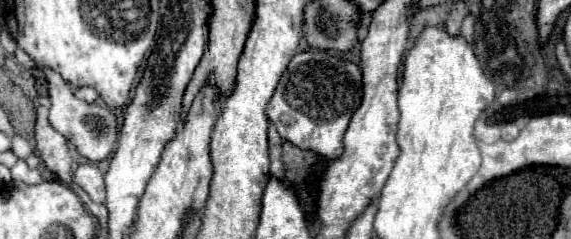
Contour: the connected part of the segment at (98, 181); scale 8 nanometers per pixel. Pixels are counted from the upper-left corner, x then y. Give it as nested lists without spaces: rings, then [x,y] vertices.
[[[83,163],[77,167],[73,181],[87,191],[87,195],[95,201],[95,203],[103,203],[105,201],[105,183],[103,183],[103,173],[97,169],[97,165],[91,163]]]

